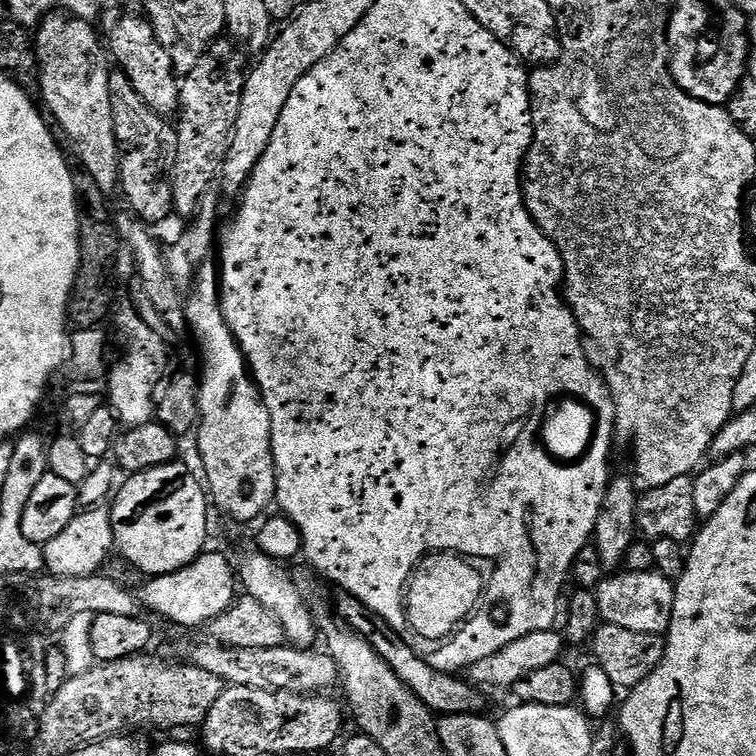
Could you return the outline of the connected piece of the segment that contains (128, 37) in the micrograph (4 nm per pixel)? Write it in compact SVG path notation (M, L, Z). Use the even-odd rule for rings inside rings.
M108 14L103 17L102 25L108 31L106 48L114 61L115 67L130 78L134 90L154 110L162 117L168 118L179 109L180 106L180 86L178 79L178 69L173 64L170 54L160 44L151 23L143 15L140 16L120 16L124 14Z

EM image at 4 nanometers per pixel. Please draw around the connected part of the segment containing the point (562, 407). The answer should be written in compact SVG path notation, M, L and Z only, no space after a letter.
M551 392L548 400L543 400L539 417L534 418L534 447L540 448L543 456L548 456L548 464L556 464L558 470L571 470L585 464L592 448L596 448L596 436L600 436L600 408L580 396L580 392Z

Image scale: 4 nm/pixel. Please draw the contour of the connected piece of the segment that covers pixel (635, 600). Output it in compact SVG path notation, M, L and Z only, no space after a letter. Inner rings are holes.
M621 571L604 578L594 589L594 593L603 623L626 626L626 630L642 630L642 634L658 636L667 633L676 590L673 581L666 579L660 571ZM620 574L621 576L616 576Z

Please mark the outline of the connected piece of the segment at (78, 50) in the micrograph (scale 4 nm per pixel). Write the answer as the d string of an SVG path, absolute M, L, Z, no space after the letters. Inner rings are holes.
M53 14L51 16L44 17L40 21L38 27L34 32L34 43L37 56L37 62L40 68L40 79L38 85L38 92L44 95L43 107L53 112L56 117L54 117L55 123L60 124L62 129L66 130L66 134L69 135L70 142L70 152L73 157L74 155L80 159L79 167L90 174L90 178L94 178L94 182L98 182L98 186L105 194L115 193L120 187L120 151L116 145L116 135L114 134L114 116L110 110L110 56L106 51L105 45L100 44L96 41L96 34L92 30L93 25L87 20L77 20L74 16L69 16L67 14Z

